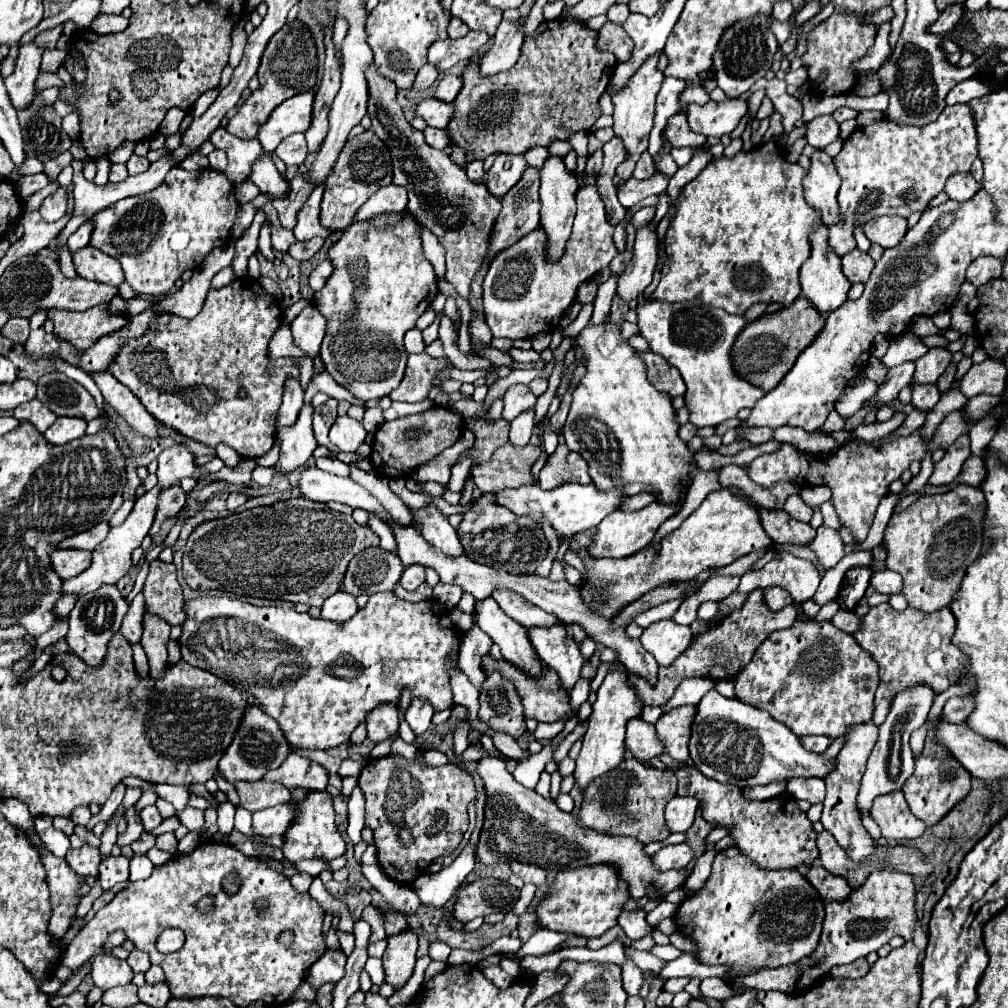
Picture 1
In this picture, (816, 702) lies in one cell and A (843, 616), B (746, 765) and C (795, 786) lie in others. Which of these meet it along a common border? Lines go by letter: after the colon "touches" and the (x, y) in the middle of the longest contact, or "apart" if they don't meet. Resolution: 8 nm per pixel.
A: touches (840, 628)
B: touches (768, 714)
C: apart

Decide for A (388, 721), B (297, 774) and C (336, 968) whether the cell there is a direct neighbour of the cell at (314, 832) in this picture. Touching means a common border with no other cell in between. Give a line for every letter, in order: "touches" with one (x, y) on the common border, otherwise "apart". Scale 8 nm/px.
A: apart
B: touches (305, 792)
C: apart

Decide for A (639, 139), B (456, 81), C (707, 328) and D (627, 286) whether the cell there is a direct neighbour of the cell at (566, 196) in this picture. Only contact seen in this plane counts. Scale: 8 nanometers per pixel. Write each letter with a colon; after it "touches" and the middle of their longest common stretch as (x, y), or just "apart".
A: apart
B: apart
C: apart
D: apart

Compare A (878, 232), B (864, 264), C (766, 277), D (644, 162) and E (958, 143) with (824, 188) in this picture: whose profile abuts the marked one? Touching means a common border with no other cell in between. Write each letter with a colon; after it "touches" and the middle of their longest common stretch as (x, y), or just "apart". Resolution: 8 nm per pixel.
A: apart
B: apart
C: touches (809, 201)
D: apart
E: touches (837, 194)

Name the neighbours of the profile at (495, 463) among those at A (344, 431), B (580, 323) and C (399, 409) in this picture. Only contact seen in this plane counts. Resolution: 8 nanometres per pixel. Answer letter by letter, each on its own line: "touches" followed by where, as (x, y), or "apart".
A: apart
B: apart
C: apart

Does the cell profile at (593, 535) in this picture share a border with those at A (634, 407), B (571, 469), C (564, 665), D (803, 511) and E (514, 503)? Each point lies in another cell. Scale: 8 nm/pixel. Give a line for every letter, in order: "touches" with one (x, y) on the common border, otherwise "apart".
A: touches (666, 503)
B: apart
C: apart
D: apart
E: touches (595, 526)

